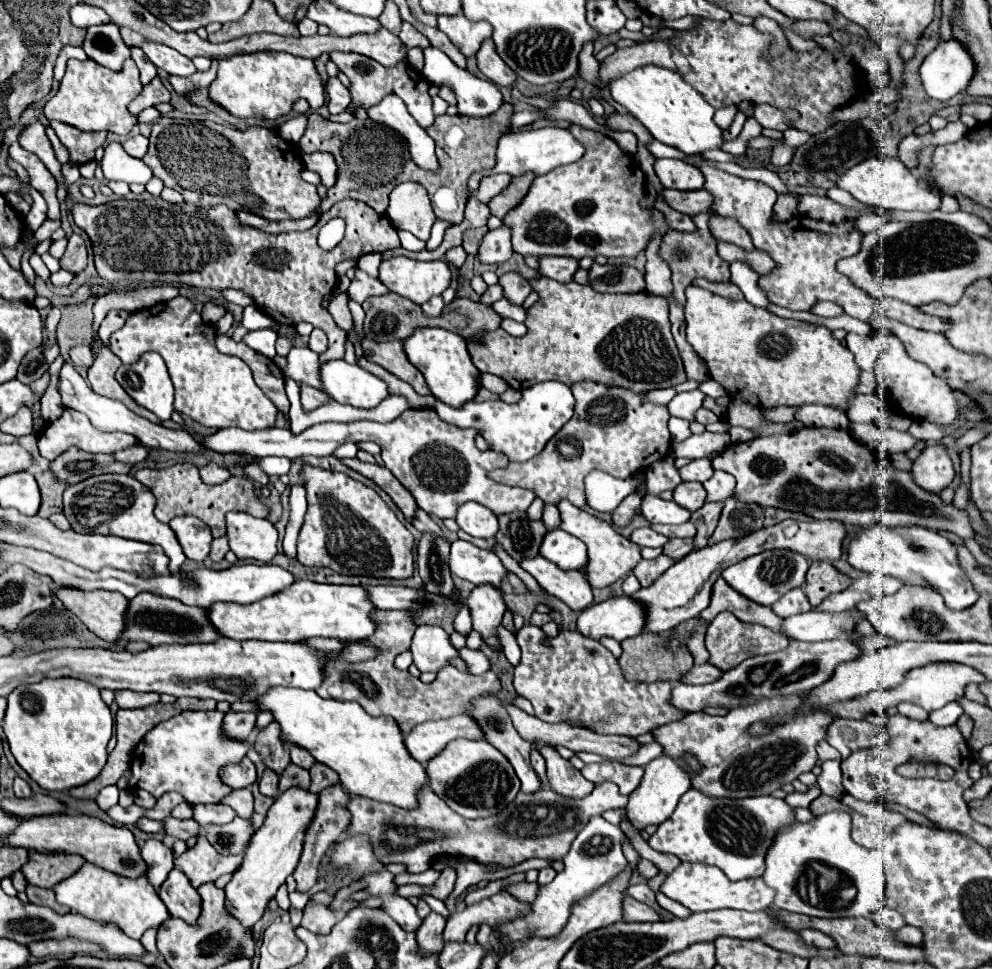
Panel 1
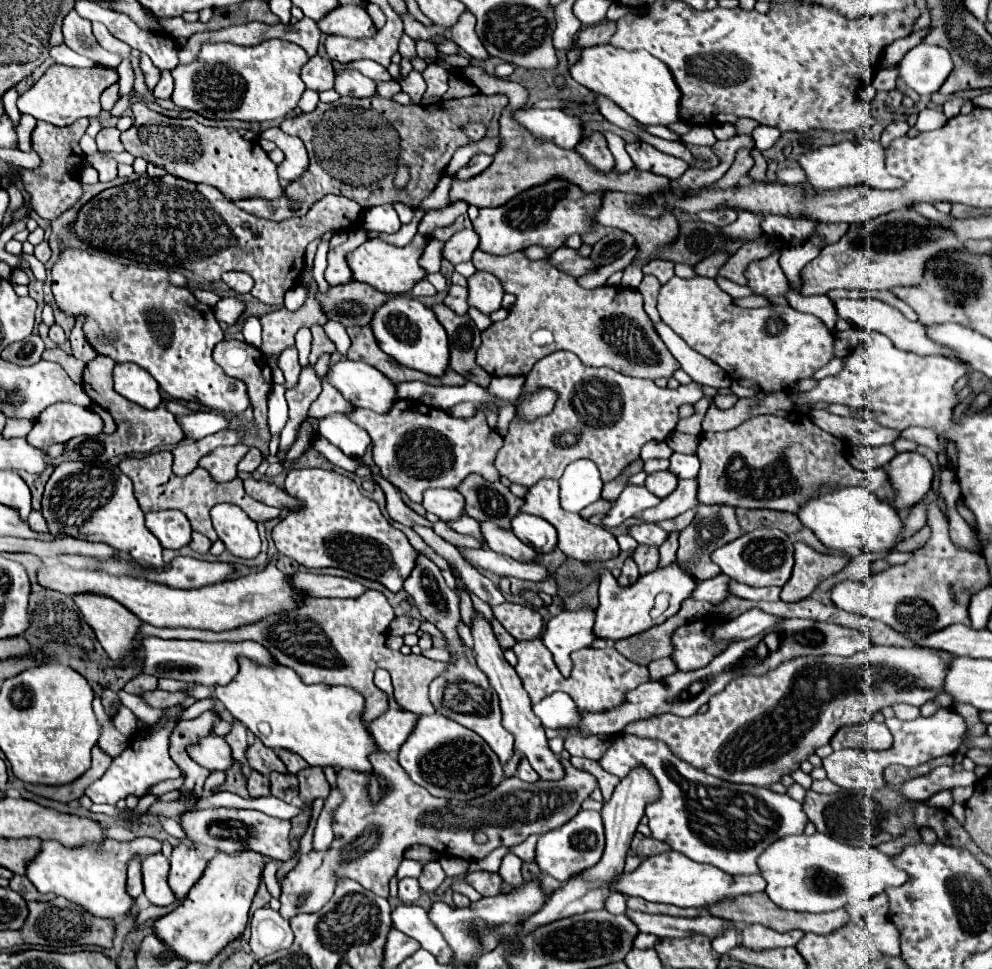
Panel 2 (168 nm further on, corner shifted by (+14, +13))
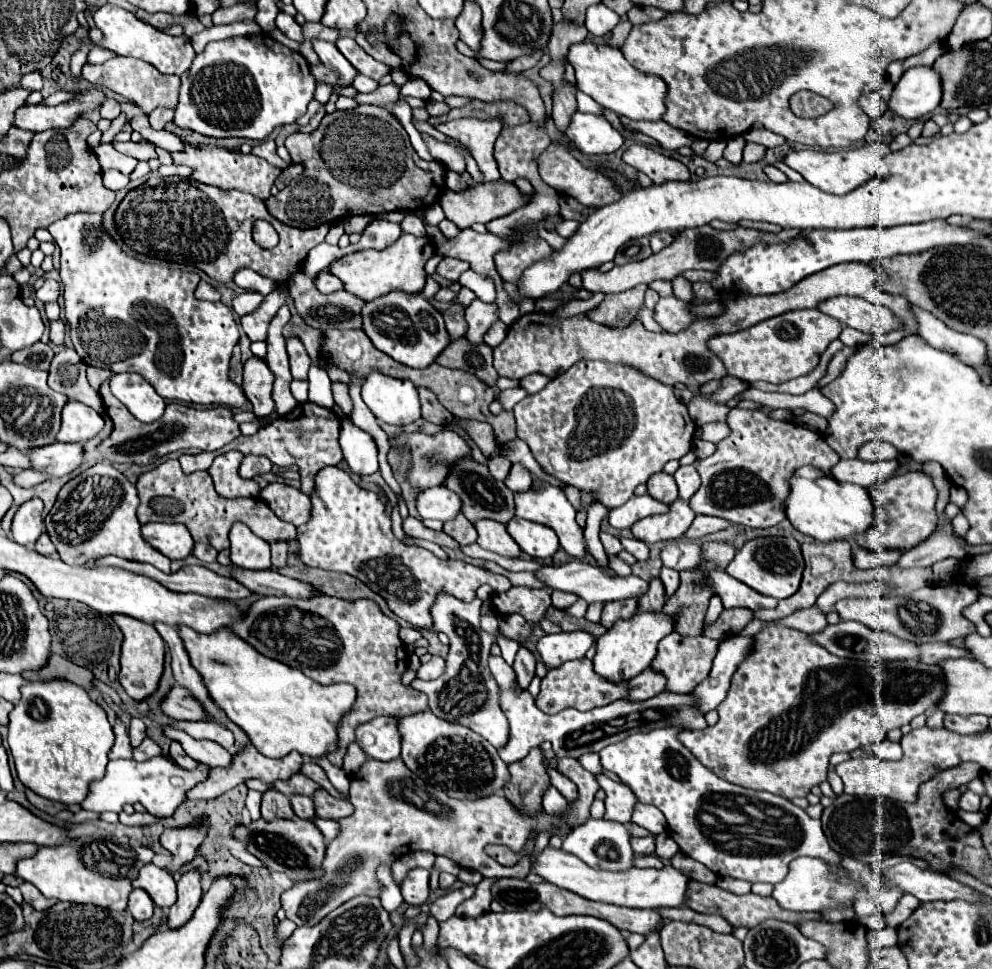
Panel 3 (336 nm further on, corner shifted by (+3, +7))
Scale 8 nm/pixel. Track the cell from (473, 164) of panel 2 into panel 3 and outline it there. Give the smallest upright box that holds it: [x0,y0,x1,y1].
[435,118,503,180]

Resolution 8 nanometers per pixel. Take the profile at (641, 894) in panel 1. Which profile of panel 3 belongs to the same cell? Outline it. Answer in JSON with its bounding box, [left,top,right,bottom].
[635,856,663,868]

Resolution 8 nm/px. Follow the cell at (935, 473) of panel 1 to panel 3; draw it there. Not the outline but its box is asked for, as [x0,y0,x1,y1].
[855,472,937,552]

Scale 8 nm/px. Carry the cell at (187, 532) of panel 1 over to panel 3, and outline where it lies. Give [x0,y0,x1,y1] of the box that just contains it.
[141,524,195,560]

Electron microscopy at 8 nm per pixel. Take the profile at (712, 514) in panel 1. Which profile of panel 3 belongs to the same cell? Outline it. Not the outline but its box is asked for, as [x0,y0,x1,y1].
[661,568,679,596]

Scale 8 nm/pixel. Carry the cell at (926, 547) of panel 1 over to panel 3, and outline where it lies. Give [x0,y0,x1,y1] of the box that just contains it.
[785,466,873,540]

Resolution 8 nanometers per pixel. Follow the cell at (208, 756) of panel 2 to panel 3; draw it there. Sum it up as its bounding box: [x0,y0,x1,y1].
[161,726,231,768]

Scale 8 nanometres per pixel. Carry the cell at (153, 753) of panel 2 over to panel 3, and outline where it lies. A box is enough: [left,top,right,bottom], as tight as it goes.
[81,756,210,818]

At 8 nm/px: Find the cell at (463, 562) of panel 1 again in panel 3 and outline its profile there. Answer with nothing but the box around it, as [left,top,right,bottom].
[535,560,649,602]

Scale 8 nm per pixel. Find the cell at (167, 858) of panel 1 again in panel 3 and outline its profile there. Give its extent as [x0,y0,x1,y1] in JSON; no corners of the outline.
[129,890,153,920]

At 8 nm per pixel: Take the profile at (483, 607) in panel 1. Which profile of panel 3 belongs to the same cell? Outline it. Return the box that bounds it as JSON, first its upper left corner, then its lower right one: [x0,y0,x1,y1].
[547,766,579,802]

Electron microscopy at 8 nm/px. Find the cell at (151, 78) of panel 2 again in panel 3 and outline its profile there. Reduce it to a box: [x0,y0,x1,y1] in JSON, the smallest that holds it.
[83,56,181,114]

